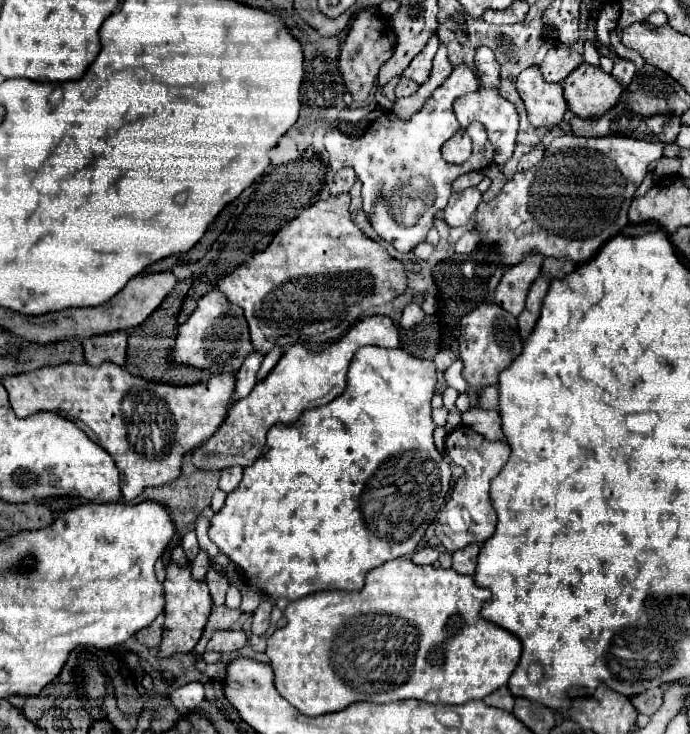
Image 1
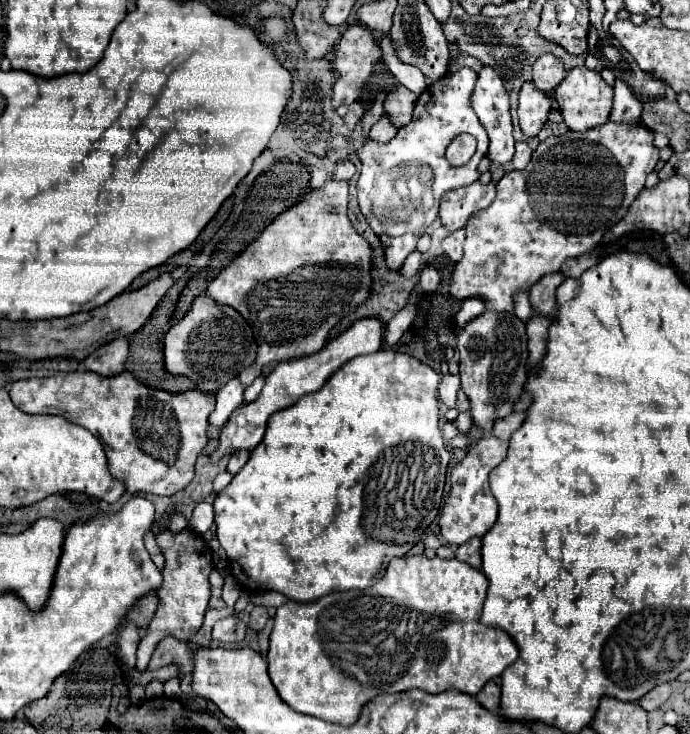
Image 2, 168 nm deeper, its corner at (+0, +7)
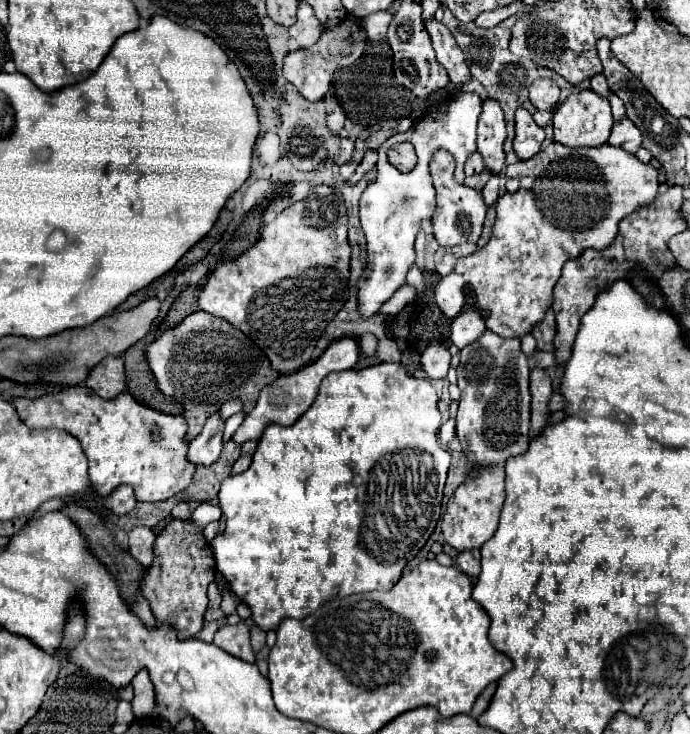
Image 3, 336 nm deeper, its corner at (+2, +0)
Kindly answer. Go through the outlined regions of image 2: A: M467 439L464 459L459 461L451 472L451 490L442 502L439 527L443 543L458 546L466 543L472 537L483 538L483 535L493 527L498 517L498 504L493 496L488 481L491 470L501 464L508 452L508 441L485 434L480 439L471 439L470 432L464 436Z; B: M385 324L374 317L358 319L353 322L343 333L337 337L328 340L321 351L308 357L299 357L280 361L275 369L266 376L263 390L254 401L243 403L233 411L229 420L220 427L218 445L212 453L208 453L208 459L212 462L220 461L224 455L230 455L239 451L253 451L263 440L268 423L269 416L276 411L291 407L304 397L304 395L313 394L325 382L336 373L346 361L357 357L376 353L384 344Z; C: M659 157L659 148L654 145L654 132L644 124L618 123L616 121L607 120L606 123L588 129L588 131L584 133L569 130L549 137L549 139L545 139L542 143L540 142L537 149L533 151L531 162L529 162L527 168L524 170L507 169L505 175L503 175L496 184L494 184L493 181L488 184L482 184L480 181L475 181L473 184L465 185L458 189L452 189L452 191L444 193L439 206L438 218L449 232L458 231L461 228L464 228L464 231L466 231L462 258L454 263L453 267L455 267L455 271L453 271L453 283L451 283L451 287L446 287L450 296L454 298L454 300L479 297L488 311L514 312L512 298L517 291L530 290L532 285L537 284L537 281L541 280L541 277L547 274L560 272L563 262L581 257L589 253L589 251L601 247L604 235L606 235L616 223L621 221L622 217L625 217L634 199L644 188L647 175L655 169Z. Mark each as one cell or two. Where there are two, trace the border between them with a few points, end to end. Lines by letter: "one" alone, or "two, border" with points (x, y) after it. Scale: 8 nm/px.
A: one
B: one
C: two, border (495, 184), (495, 195), (492, 201), (480, 211), (476, 211), (467, 220), (464, 228)

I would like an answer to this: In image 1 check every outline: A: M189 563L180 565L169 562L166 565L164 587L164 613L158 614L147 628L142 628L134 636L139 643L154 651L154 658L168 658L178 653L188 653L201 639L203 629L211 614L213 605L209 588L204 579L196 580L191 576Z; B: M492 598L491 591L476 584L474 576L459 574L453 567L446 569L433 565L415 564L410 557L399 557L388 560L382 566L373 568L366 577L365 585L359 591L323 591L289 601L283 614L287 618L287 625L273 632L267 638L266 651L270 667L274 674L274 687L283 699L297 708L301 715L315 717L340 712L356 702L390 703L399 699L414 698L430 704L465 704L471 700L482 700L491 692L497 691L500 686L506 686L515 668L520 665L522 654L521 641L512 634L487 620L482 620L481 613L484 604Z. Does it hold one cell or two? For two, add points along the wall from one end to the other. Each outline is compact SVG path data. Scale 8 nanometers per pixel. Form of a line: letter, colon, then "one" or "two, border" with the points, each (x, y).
A: two, border (164, 613), (160, 643), (154, 651)
B: one

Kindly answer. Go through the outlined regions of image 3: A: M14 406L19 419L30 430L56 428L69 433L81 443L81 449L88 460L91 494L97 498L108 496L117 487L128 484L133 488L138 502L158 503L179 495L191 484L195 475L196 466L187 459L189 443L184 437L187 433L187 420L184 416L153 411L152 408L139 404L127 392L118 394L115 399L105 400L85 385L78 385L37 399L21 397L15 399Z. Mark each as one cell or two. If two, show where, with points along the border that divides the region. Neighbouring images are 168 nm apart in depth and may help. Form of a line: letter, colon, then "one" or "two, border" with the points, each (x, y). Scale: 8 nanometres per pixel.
A: one

